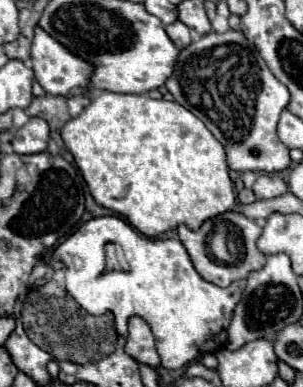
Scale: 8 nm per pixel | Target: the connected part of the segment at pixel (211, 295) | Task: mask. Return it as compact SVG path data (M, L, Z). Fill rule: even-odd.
M101 216L85 222L77 232L73 232L63 244L57 246L53 252L52 269L63 268L65 272L65 286L67 292L91 314L105 314L111 310L114 316L114 324L119 335L127 335L127 321L131 316L141 316L149 322L155 340L157 340L157 352L161 358L161 366L175 370L183 368L185 364L199 360L203 354L217 352L225 346L227 340L227 328L233 318L233 310L239 304L239 298L245 288L245 280L233 282L229 288L219 288L207 280L203 280L197 270L193 268L189 254L181 240L177 238L147 238L133 230L123 218L119 216ZM115 242L121 244L125 250L125 256L131 264L129 272L105 272L105 244Z

